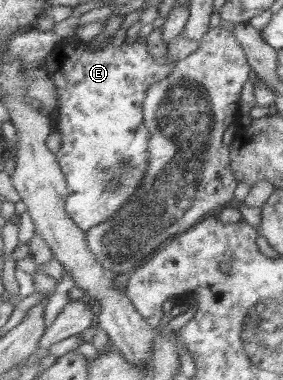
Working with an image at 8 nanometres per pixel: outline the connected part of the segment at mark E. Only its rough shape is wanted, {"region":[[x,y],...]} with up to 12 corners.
{"region":[[72,37],[55,83],[66,209],[91,230],[149,172],[143,103],[177,62]]}

